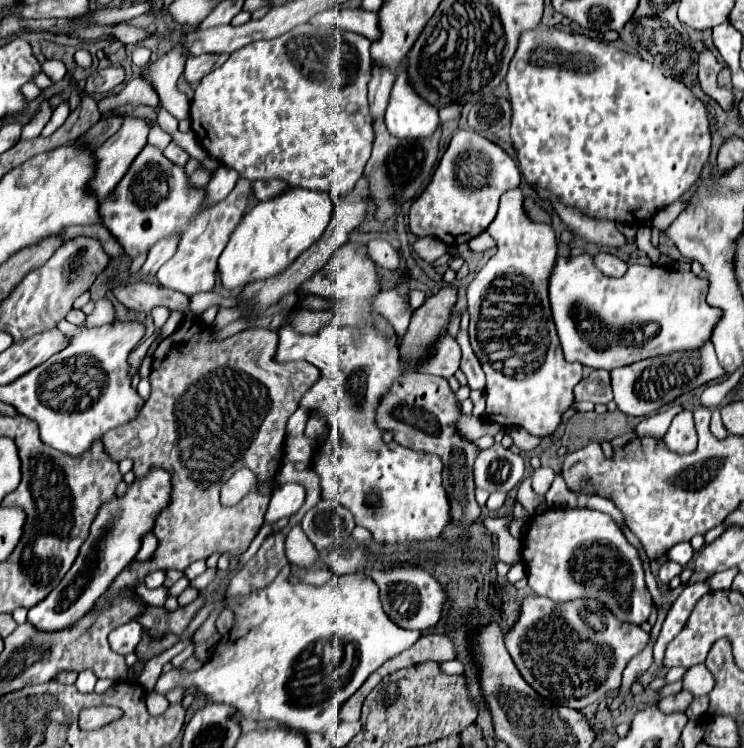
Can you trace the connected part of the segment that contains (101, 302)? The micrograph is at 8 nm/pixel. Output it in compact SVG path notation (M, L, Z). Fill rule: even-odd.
M101 297L101 299L95 301L95 311L87 317L85 327L89 327L89 325L105 325L105 323L111 323L111 321L115 321L115 307L107 297Z

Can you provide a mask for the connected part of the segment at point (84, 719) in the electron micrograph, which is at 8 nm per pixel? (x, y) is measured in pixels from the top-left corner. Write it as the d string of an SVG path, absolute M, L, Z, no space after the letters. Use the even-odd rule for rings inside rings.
M97 705L97 707L89 707L83 709L79 713L79 727L85 731L91 729L99 729L111 721L115 721L117 717L121 717L121 709L119 707L109 707L109 705Z

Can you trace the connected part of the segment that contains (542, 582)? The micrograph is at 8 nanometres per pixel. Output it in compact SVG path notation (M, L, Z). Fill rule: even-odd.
M587 507L545 509L529 519L523 535L523 561L535 595L545 595L555 603L597 599L619 621L635 625L647 621L651 613L653 599L645 585L641 557L607 513Z

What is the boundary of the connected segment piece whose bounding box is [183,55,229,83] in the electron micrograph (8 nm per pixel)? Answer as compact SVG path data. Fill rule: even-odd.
M195 55L195 57L189 57L189 67L185 69L183 77L189 83L197 83L213 69L213 65L221 67L227 61L227 57L229 55Z

